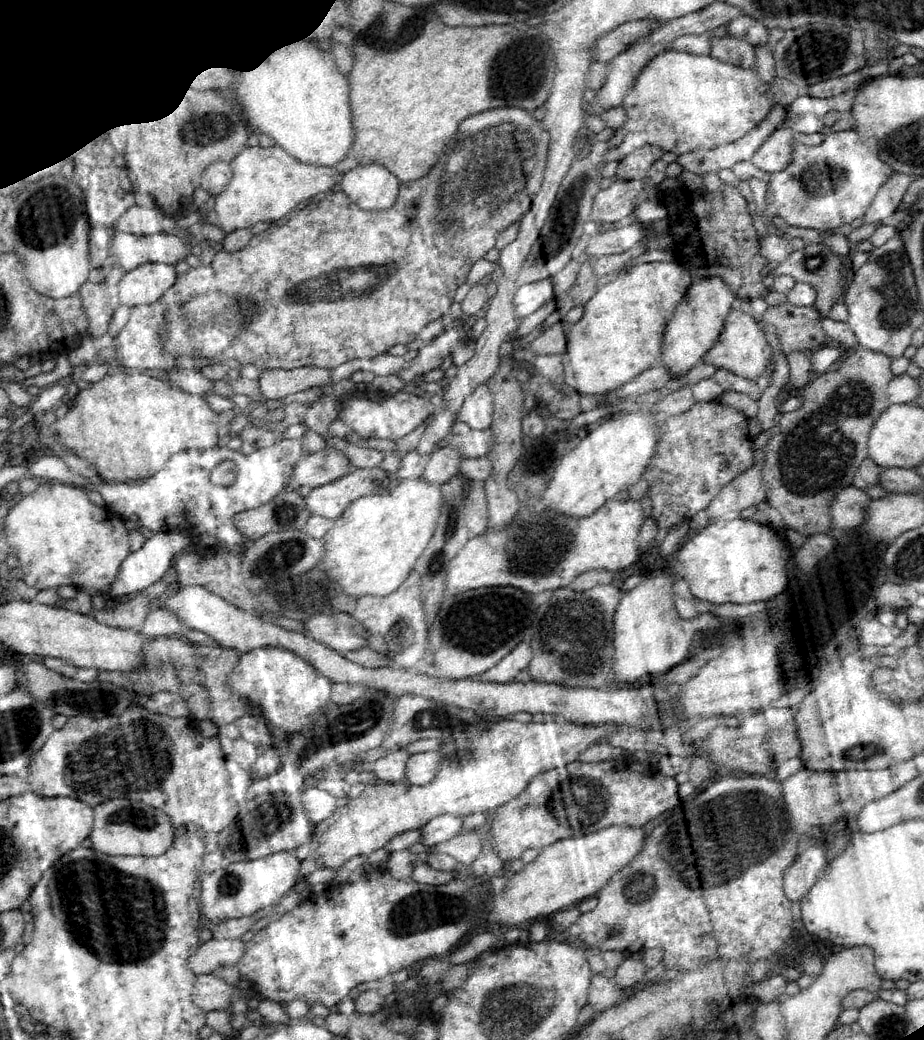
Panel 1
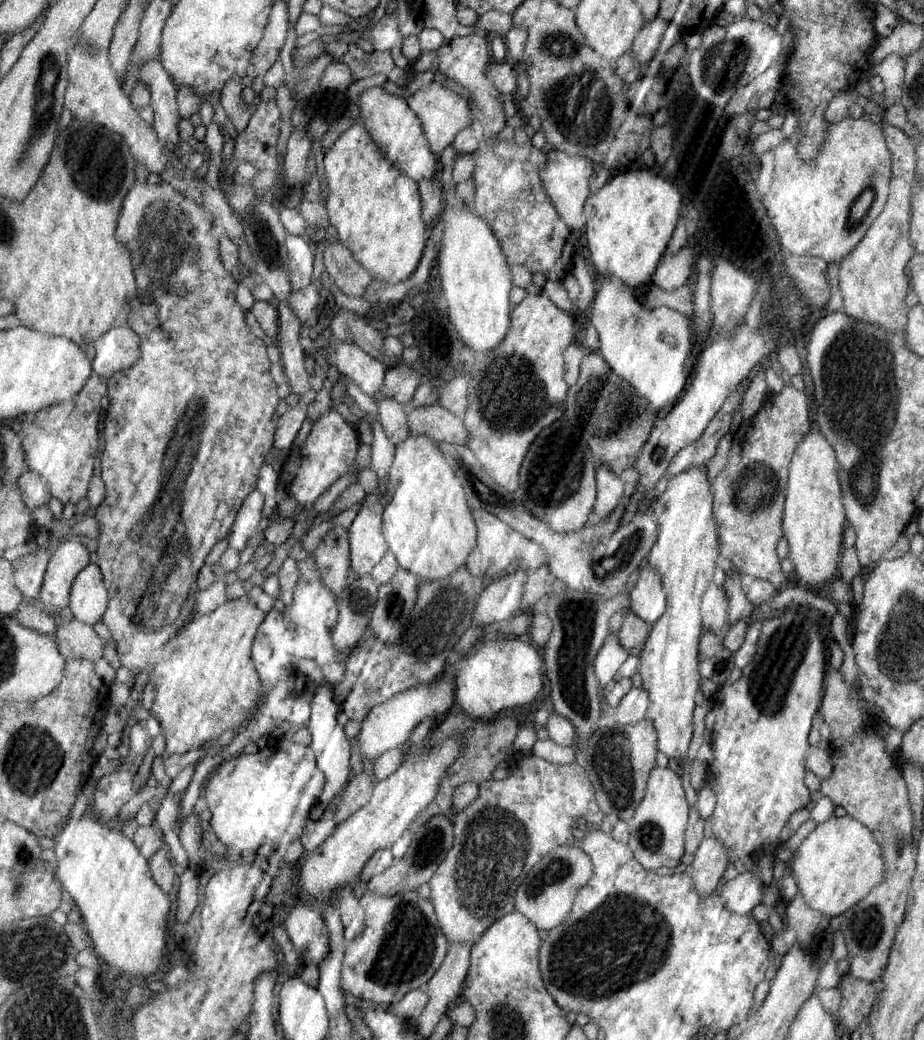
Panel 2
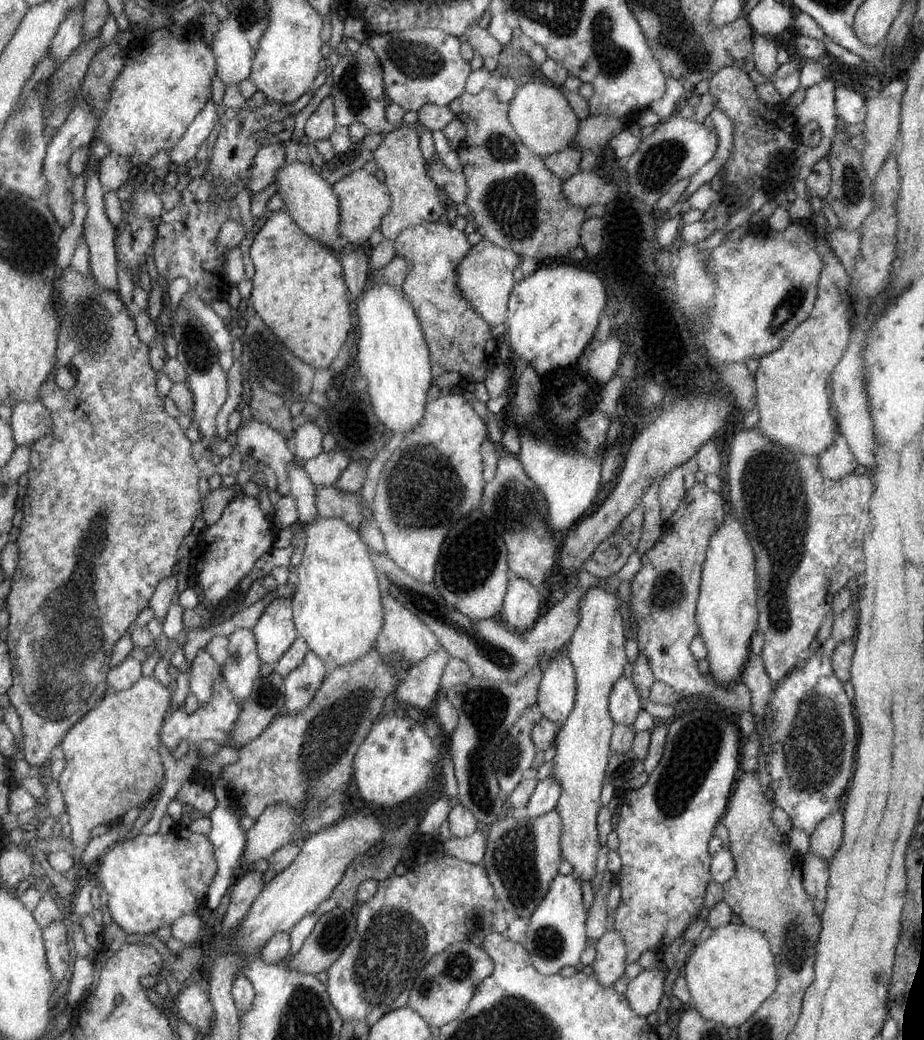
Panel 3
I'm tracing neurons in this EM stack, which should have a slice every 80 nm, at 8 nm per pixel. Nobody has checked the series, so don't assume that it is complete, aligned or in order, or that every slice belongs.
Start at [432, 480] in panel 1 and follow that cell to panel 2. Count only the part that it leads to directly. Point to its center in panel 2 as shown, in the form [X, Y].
[394, 417]

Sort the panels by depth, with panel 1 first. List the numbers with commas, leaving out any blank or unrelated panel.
1, 2, 3

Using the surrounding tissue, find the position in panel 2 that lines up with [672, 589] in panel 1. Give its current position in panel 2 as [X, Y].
[620, 299]

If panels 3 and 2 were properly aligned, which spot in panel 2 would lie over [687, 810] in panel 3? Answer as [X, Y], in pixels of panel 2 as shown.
[783, 703]

